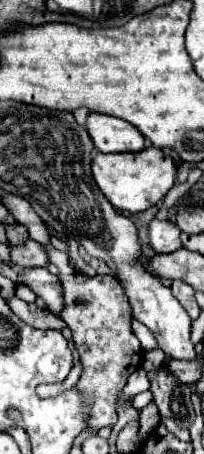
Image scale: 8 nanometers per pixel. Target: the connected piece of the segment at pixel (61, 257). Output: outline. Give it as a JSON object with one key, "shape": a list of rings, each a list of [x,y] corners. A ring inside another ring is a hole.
{"shape":[[[52,248],[50,262],[58,266],[60,280],[64,286],[64,314],[60,318],[72,330],[74,346],[80,354],[82,376],[76,384],[80,394],[86,398],[86,432],[96,432],[104,426],[114,426],[116,416],[116,398],[118,392],[126,386],[128,376],[140,366],[142,348],[140,340],[130,328],[130,300],[116,276],[84,276],[70,266],[66,252]]]}

